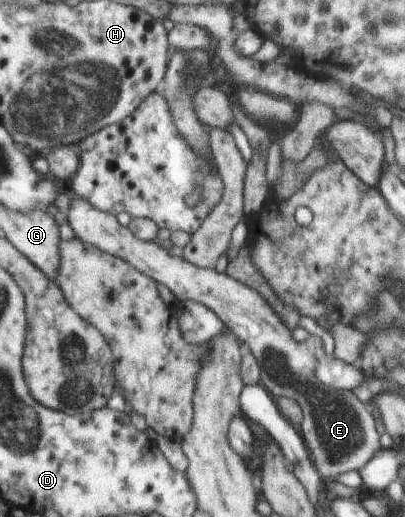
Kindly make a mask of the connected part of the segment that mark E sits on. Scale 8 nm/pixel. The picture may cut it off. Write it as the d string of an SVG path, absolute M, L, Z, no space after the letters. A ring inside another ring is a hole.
M71 194L70 198L66 220L72 228L75 238L81 243L92 245L102 252L122 259L143 275L150 277L155 283L166 286L177 299L178 304L191 300L210 309L222 321L228 331L232 331L238 340L248 347L260 371L259 383L270 393L270 396L274 399L283 396L297 400L301 406L301 411L304 413L300 426L301 438L307 448L312 465L325 484L338 479L338 475L342 475L342 472L362 469L364 464L368 463L378 451L382 451L382 433L384 430L380 427L376 410L368 407L367 402L358 399L358 395L354 395L354 391L331 391L321 385L318 382L317 374L318 355L314 355L314 347L310 347L310 343L298 342L298 339L294 339L294 328L290 328L285 320L282 321L254 289L231 279L224 273L216 273L214 268L198 268L187 263L182 257L169 255L158 241L146 242L137 239L126 226L117 223L116 217L94 208L88 200L76 198Z

